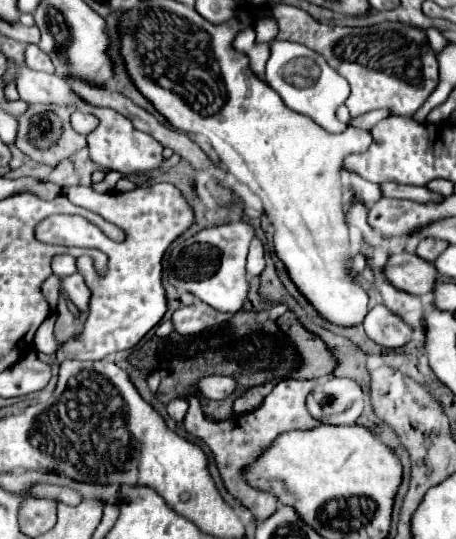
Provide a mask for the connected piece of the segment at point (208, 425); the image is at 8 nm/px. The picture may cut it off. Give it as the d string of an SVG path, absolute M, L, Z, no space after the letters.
M284 379L280 381L272 393L268 393L262 401L262 405L246 415L234 415L234 419L226 419L226 421L210 421L202 415L200 403L192 403L190 401L190 409L184 417L184 431L188 431L194 437L200 437L208 449L214 455L218 473L224 481L226 491L238 499L246 509L250 509L250 513L256 517L256 521L264 521L264 517L270 517L276 511L276 499L270 493L260 493L252 487L246 485L246 481L242 479L242 469L252 463L260 451L274 441L280 433L290 431L290 429L312 429L316 425L320 425L318 421L312 419L312 415L308 413L304 399L306 395L312 391L314 381L296 381L296 379Z

